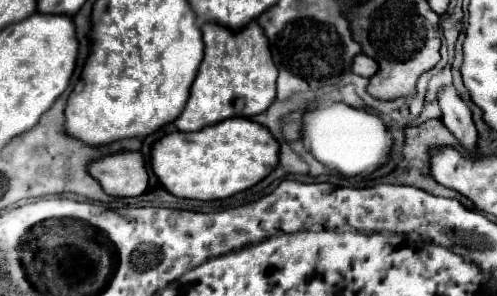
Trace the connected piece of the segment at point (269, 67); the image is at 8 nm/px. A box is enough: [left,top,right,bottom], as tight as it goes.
[174,21,278,131]

